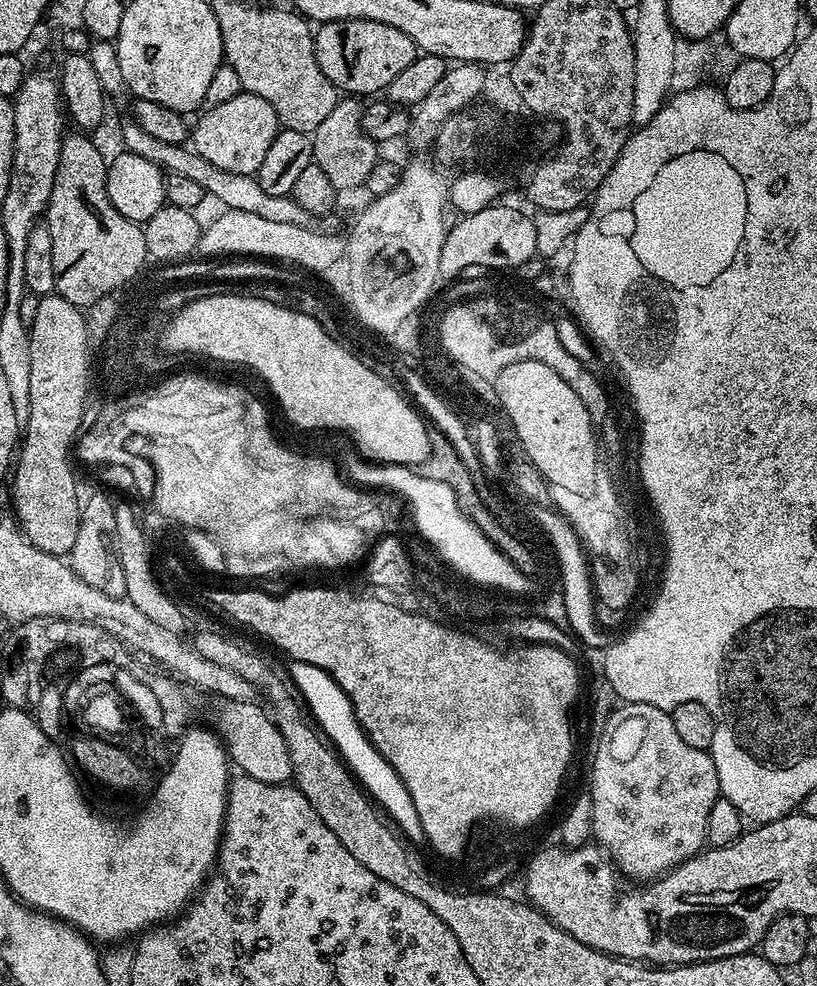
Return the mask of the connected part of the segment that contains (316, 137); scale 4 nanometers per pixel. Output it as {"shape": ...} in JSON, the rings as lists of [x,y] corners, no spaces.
{"shape":[[[356,98],[337,99],[334,110],[330,110],[322,122],[311,132],[312,137],[312,159],[315,164],[322,166],[326,178],[330,178],[330,186],[338,190],[344,188],[356,188],[367,181],[370,170],[378,162],[376,156],[377,141],[371,140],[362,130],[360,125],[362,104]]]}

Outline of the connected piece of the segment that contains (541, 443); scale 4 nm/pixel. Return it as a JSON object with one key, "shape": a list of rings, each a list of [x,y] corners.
{"shape":[[[529,360],[513,368],[500,377],[500,395],[520,428],[518,435],[528,445],[531,459],[536,460],[543,468],[546,478],[552,477],[552,487],[576,489],[585,492],[592,484],[594,428],[592,419],[582,404],[582,398],[570,390],[550,366],[542,366],[542,362]]]}

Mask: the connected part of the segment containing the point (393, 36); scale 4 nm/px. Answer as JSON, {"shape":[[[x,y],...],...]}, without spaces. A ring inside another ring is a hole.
{"shape":[[[330,20],[315,29],[314,39],[322,74],[326,74],[326,78],[330,78],[332,85],[341,93],[355,94],[360,98],[364,98],[367,92],[383,93],[418,55],[415,42],[402,34],[402,30],[386,26],[386,22]]]}

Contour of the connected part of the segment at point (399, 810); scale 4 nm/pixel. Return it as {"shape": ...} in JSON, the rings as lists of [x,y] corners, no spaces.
{"shape":[[[289,661],[286,671],[289,681],[300,693],[301,699],[306,700],[313,716],[318,720],[317,725],[329,743],[337,750],[340,758],[348,765],[349,771],[364,788],[369,797],[383,810],[383,813],[393,822],[399,833],[411,844],[425,843],[422,822],[419,821],[414,800],[402,782],[401,776],[384,758],[381,752],[373,746],[372,740],[365,734],[357,720],[356,711],[341,687],[334,682],[332,676],[324,670],[308,662]]]}

